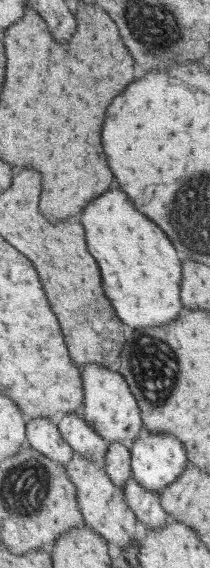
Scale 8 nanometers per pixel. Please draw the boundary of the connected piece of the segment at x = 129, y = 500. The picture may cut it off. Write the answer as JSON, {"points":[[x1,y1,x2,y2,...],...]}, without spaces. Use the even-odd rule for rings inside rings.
{"points":[[133,477,127,481,123,492,125,502,147,529,159,529,170,520,161,506,160,492,144,489]]}

